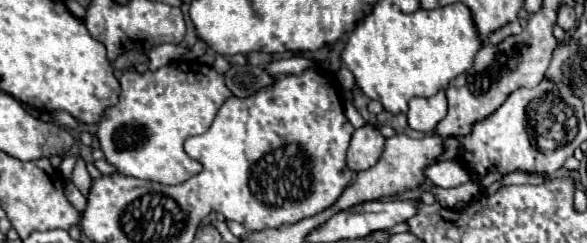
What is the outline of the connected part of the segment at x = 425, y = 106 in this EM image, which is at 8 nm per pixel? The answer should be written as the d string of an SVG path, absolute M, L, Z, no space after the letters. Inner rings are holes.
M440 90L430 98L412 98L408 110L408 124L414 130L430 132L446 116L446 92Z

